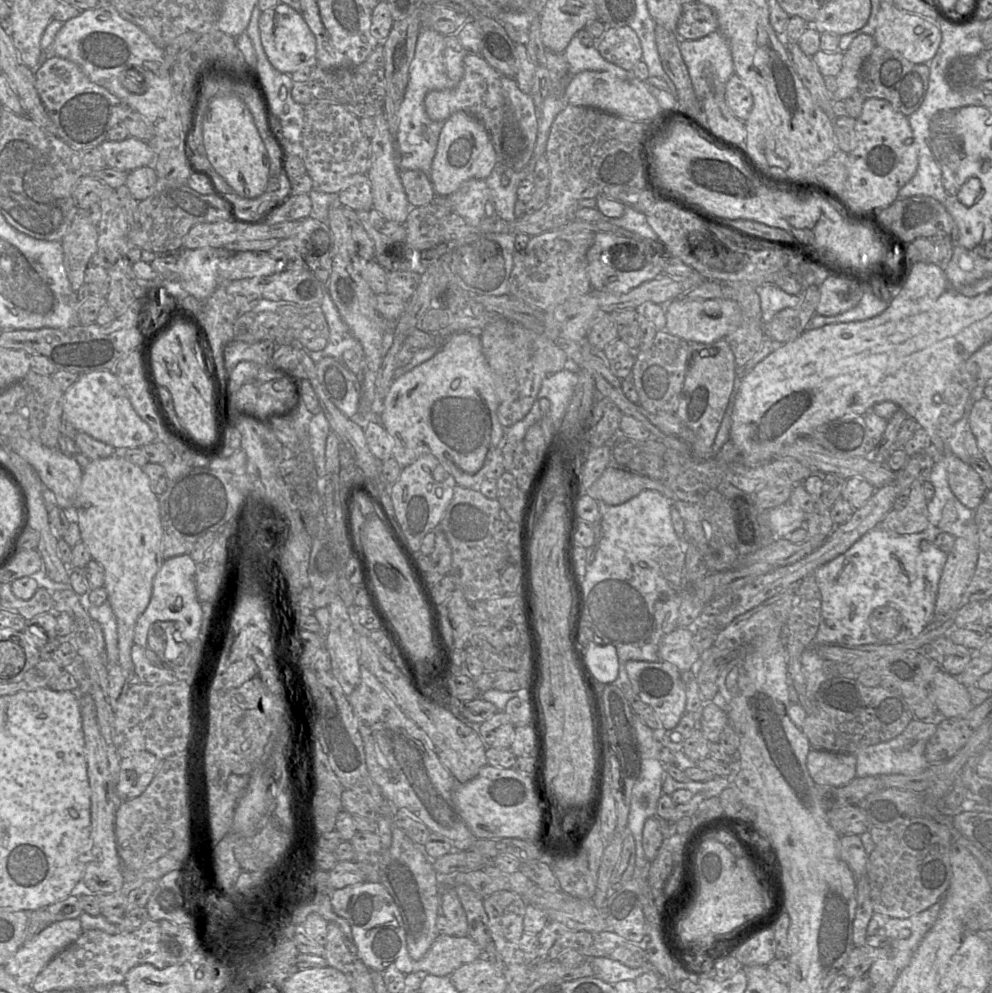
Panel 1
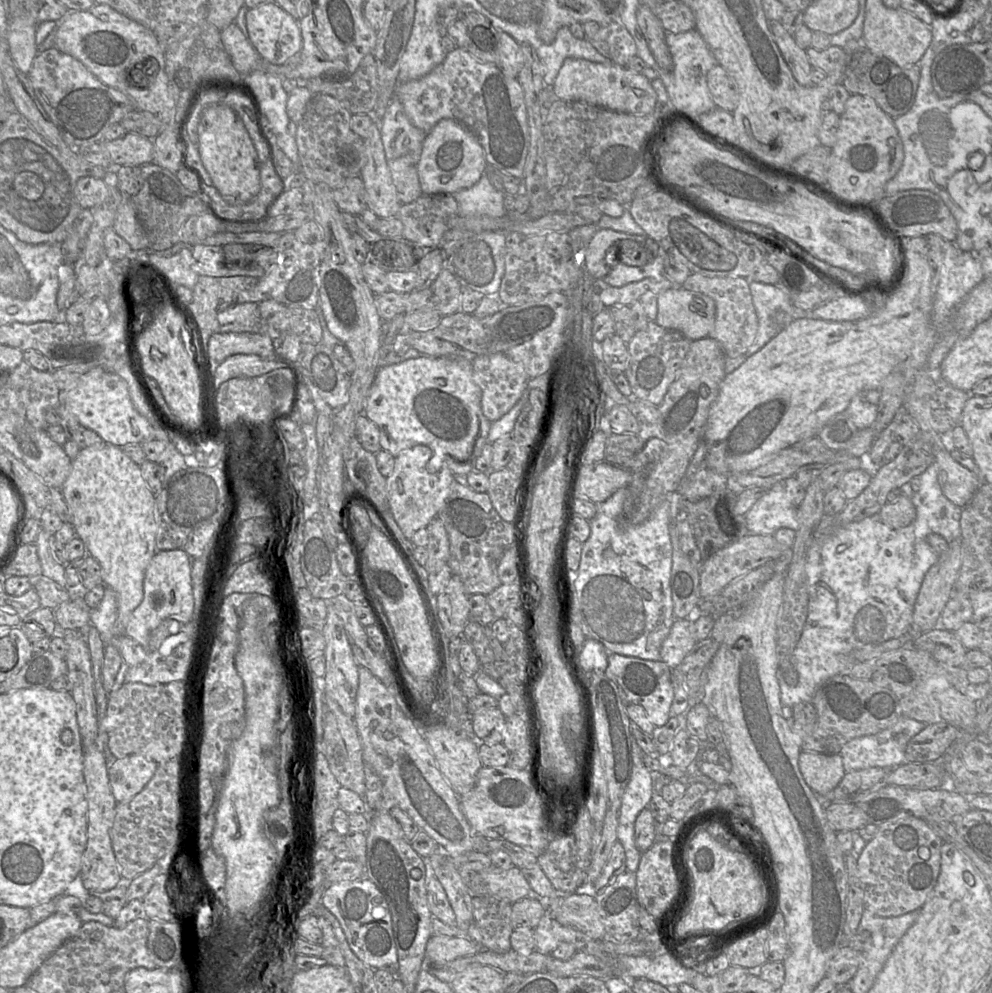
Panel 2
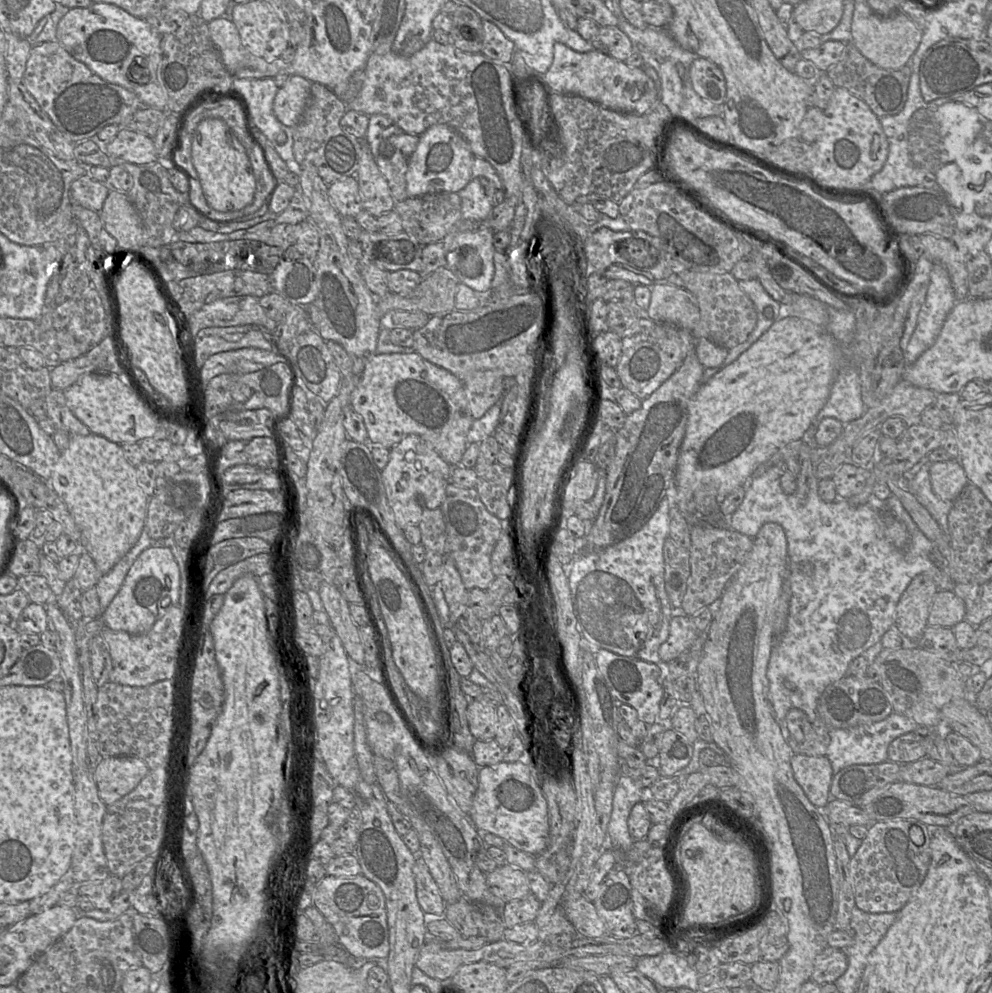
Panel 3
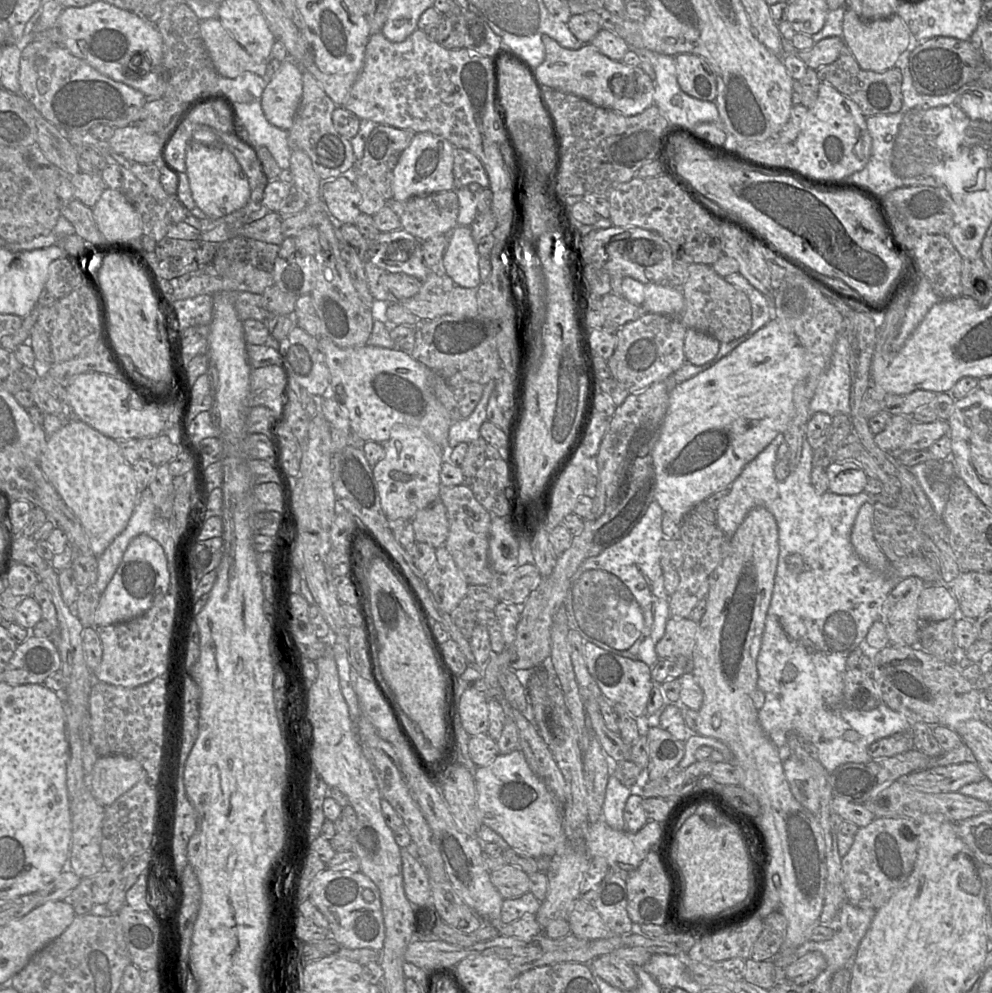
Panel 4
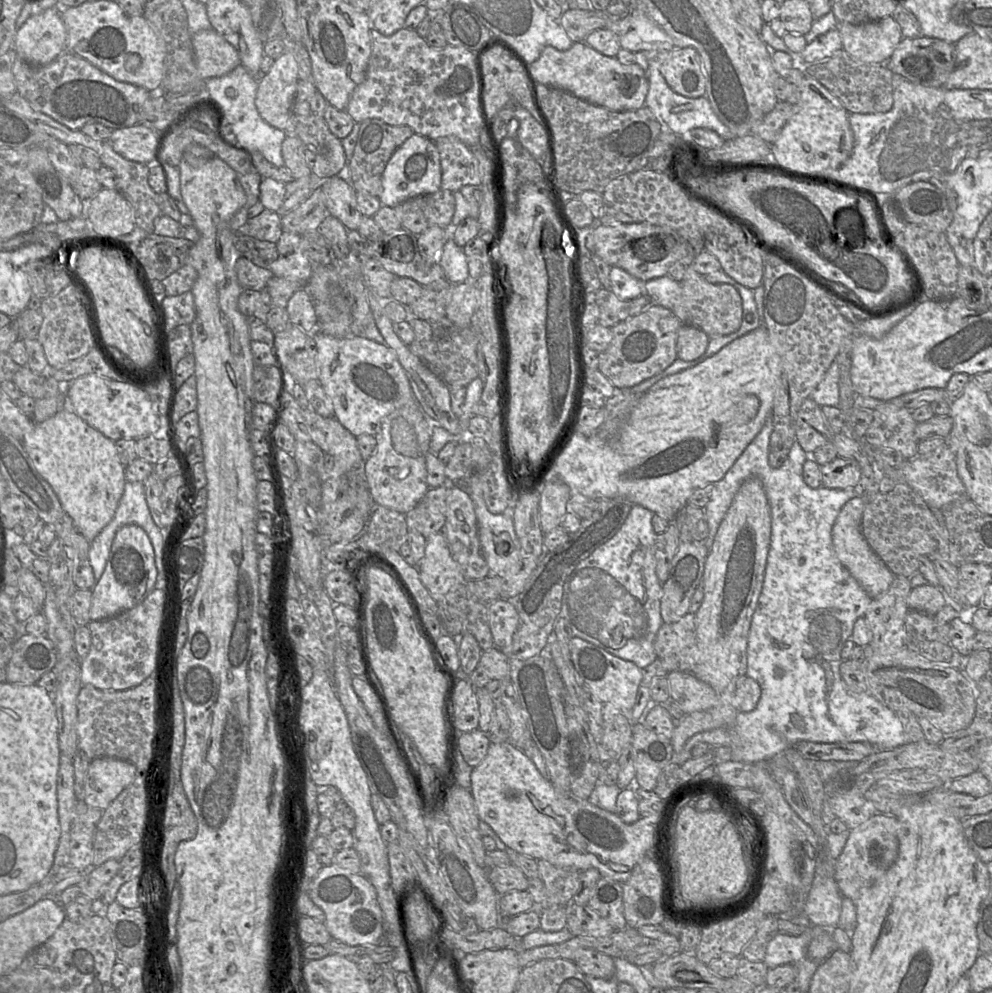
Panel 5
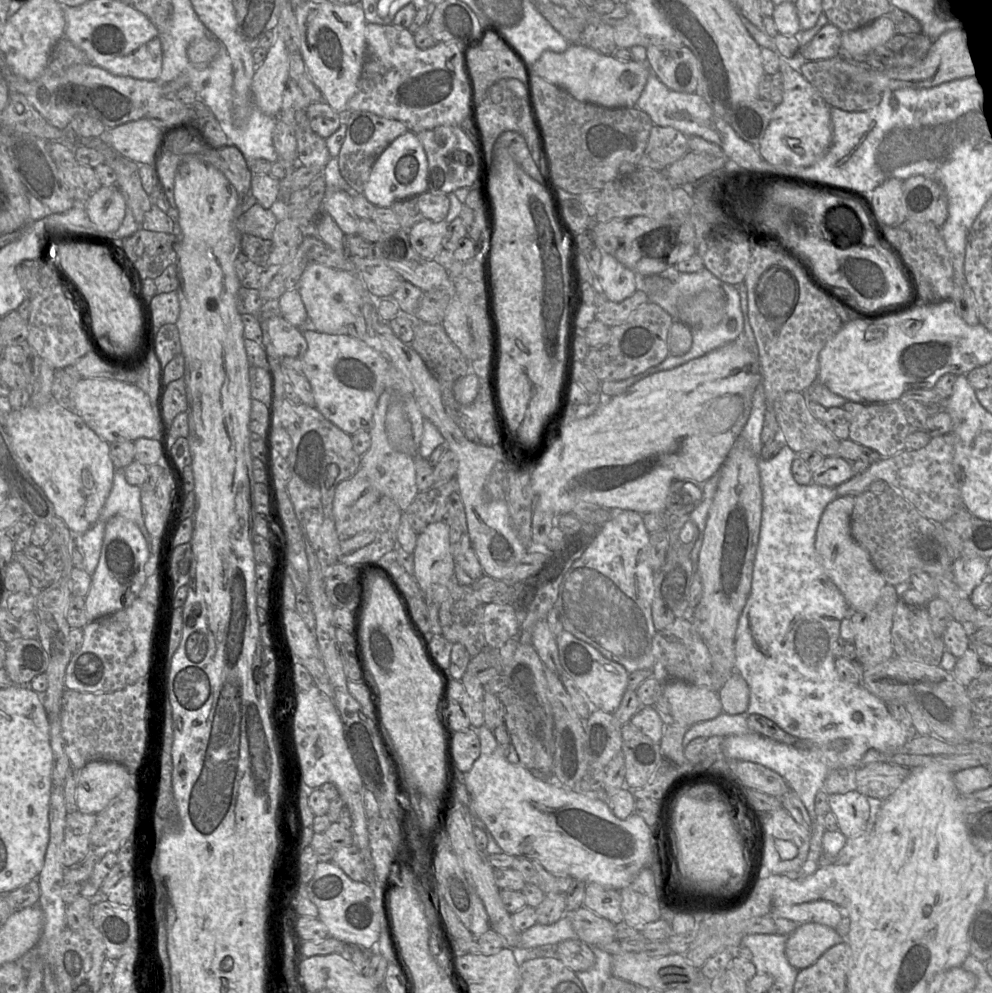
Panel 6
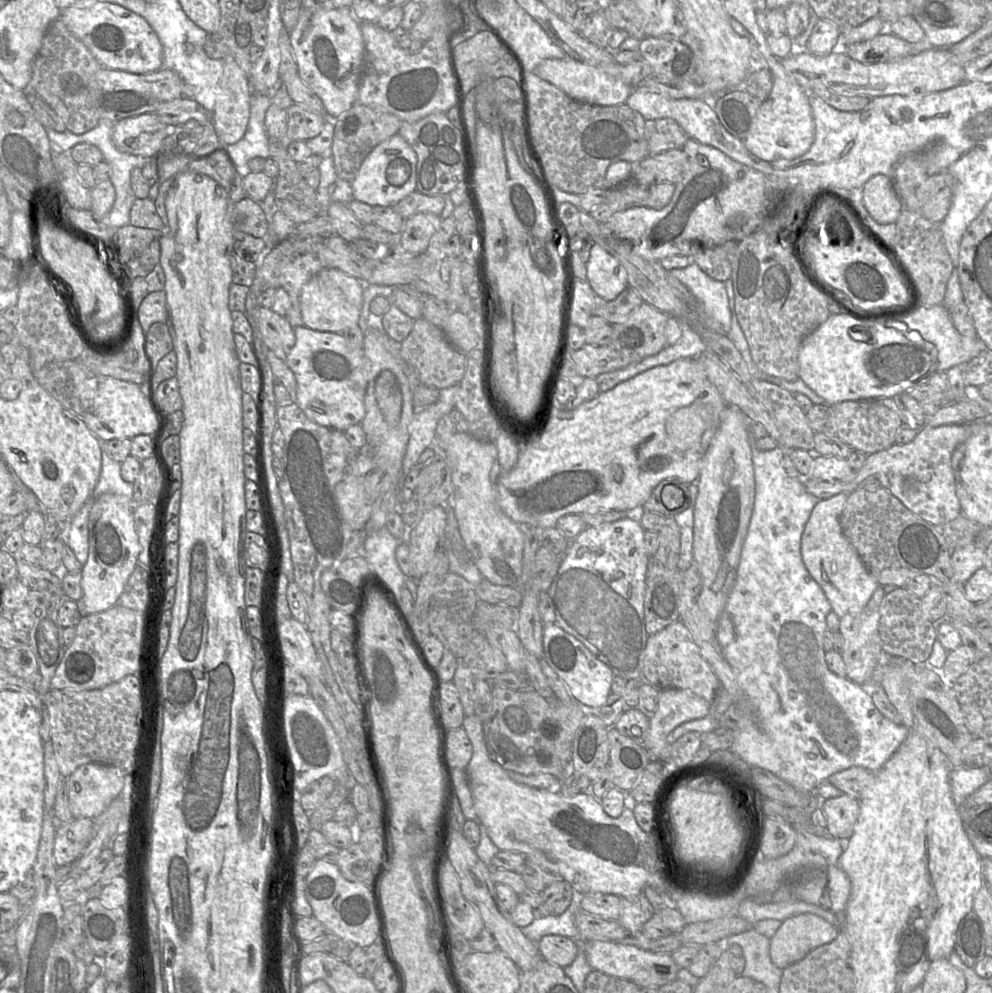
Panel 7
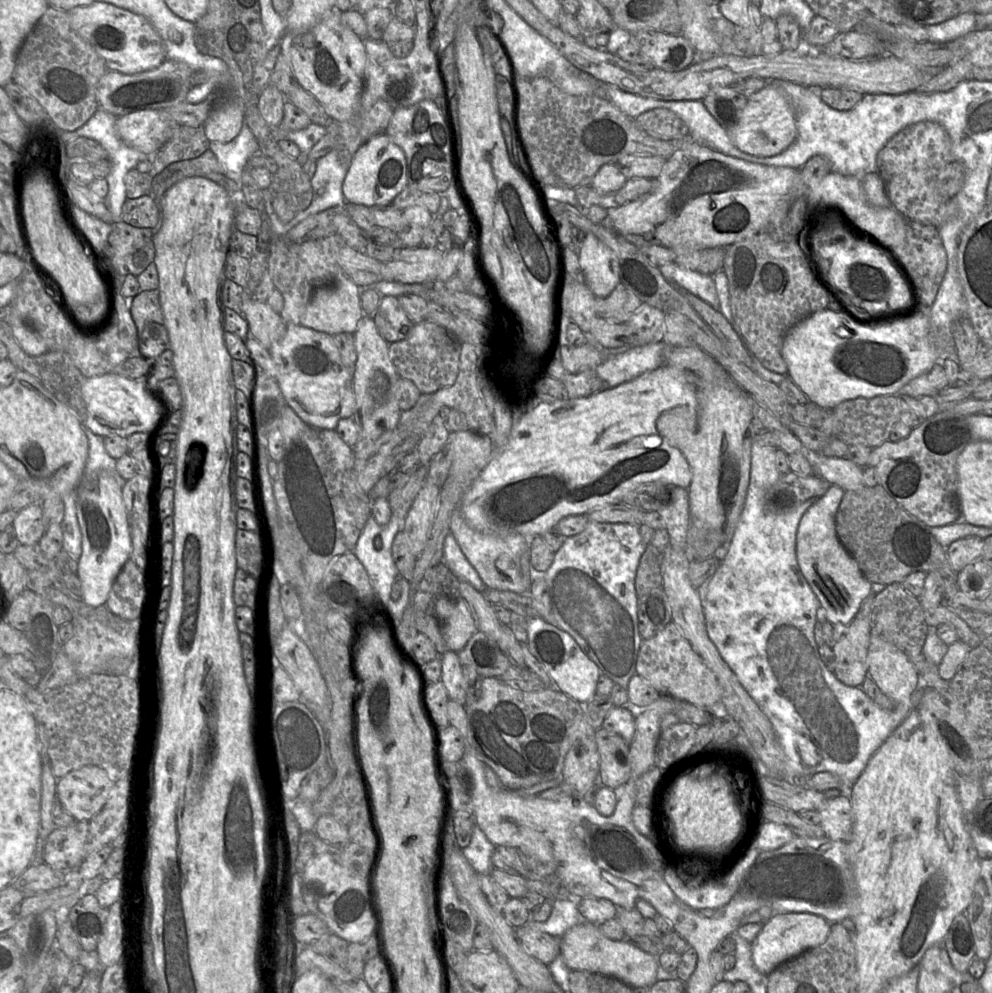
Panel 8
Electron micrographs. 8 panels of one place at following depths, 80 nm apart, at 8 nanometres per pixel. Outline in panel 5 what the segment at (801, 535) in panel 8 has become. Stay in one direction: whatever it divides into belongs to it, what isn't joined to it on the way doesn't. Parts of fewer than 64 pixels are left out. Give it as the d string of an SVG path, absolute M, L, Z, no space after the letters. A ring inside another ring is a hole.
M856 496L841 508L832 528L832 544L835 554L842 565L856 579L865 592L872 599L876 599L890 588L895 575L872 550L862 534L861 520L864 505L864 496Z

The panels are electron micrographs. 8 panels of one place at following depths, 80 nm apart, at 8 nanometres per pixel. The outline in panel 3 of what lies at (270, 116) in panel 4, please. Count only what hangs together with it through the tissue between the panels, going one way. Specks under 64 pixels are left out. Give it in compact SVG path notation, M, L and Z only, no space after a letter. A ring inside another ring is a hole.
M291 75L277 91L273 111L277 119L287 127L295 127L308 104L311 82L298 75Z

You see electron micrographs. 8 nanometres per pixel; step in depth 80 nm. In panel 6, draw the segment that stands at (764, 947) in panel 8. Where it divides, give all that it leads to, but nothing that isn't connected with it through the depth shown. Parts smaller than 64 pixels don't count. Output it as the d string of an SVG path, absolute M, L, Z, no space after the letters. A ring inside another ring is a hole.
M805 923L787 937L785 955L797 970L813 965L842 938L834 928L818 923Z

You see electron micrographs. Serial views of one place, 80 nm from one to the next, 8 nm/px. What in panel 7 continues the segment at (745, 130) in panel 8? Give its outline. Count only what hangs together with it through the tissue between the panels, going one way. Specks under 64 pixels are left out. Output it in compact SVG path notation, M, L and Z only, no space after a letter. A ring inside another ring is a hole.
M771 54L766 58L774 83L769 97L762 102L749 133L743 140L746 148L764 161L793 160L804 155L812 146L815 126L809 105L809 93L788 75L781 59Z

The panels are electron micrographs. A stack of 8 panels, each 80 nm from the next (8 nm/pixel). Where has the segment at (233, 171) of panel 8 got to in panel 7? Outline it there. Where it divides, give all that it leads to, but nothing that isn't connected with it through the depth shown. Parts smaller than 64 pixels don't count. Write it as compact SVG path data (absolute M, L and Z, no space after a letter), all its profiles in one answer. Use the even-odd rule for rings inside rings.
M251 84L251 112L246 132L243 138L238 142L221 147L227 152L237 172L242 177L244 177L247 173L250 172L248 162L251 159L255 157L260 157L263 159L270 158L269 136L265 128L265 114L271 105L272 105L271 95L257 95L252 97L252 84Z

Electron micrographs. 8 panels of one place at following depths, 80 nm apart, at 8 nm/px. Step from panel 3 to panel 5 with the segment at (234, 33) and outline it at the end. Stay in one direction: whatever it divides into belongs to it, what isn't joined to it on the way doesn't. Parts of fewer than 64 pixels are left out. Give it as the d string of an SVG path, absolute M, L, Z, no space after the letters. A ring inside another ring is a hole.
M212 28L194 34L192 46L202 80L223 76L241 65L235 48Z

